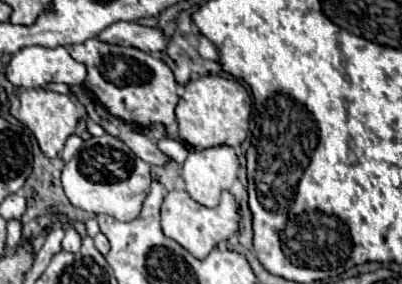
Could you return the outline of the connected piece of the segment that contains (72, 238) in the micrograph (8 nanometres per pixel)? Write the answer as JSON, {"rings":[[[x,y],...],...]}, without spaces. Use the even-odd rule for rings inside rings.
{"rings":[[[72,226],[66,230],[66,236],[62,240],[62,248],[66,252],[78,252],[80,250],[80,236],[78,236],[78,232]]]}

